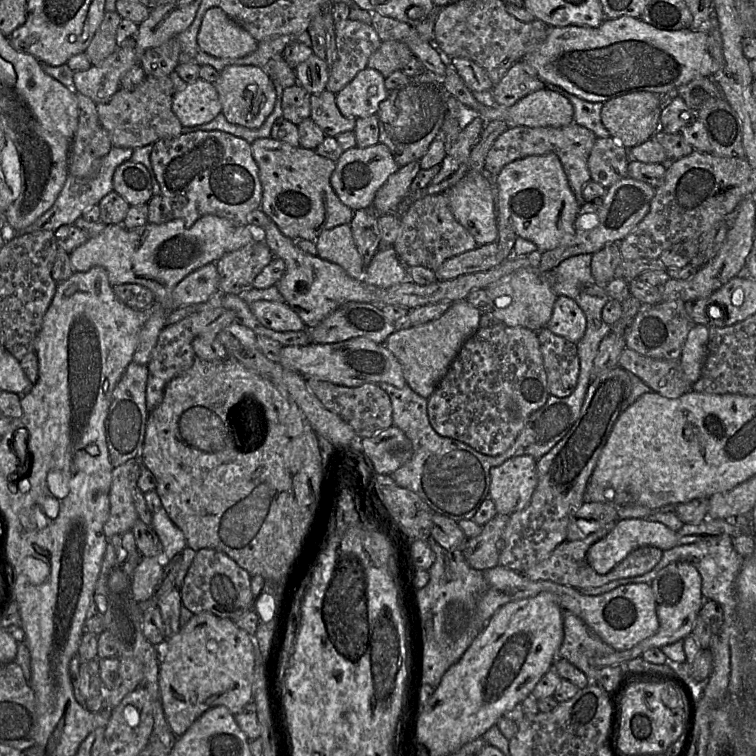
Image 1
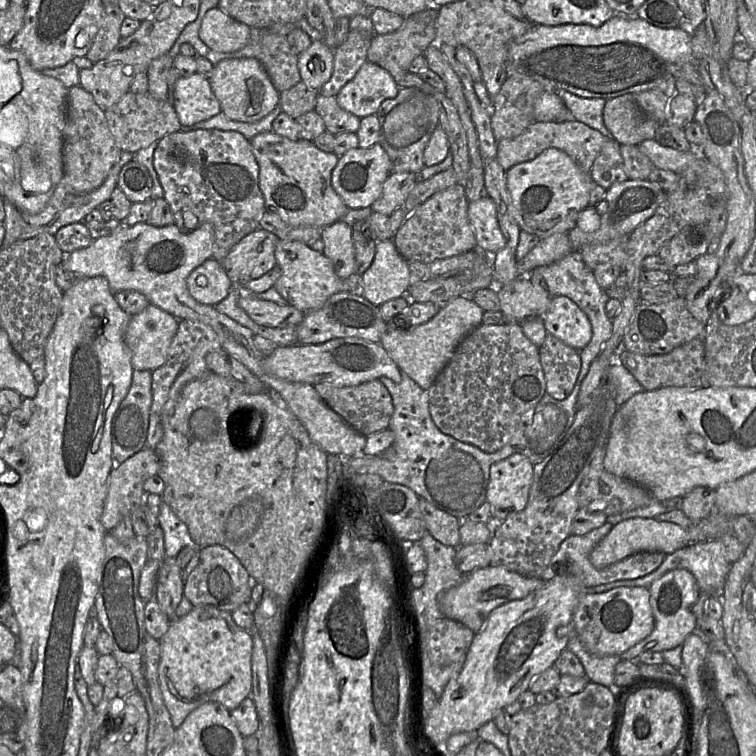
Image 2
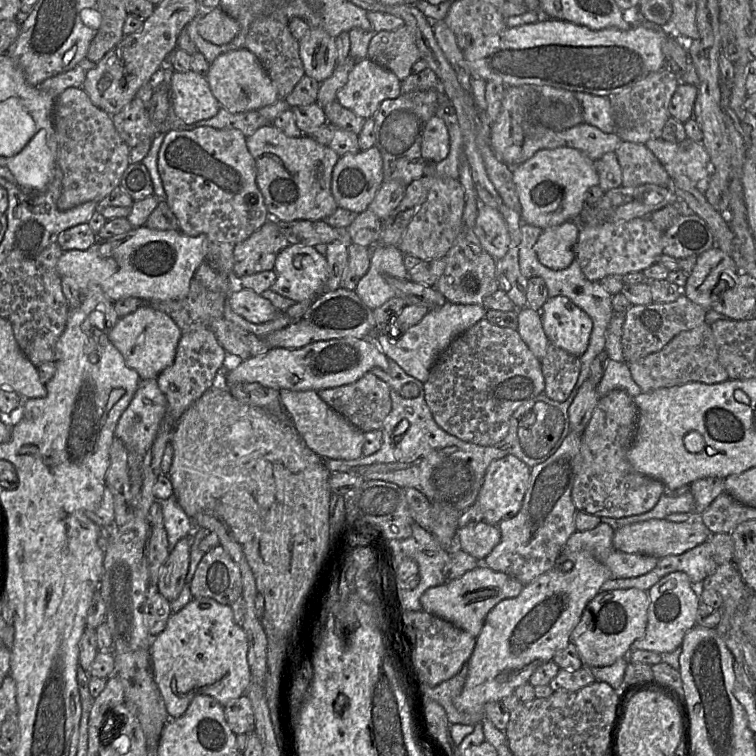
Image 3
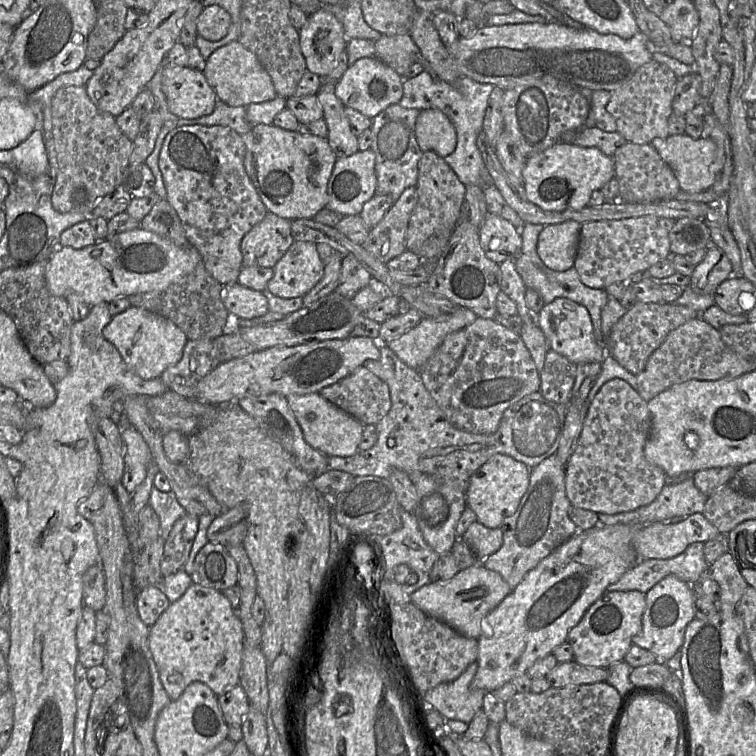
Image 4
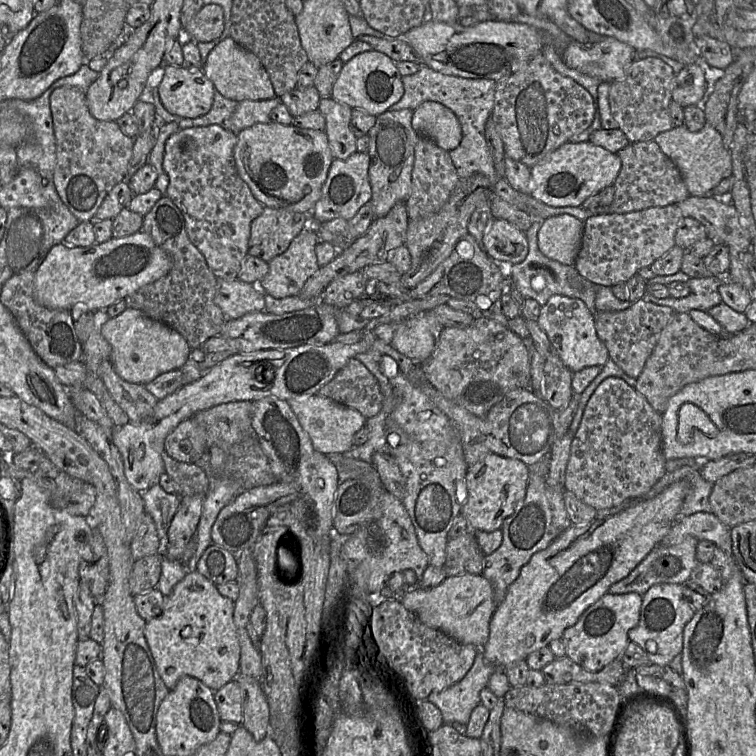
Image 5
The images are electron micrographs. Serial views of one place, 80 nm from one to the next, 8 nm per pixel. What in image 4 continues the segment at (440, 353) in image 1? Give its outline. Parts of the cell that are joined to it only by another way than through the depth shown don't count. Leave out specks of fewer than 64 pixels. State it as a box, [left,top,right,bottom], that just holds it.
[378,306,477,370]

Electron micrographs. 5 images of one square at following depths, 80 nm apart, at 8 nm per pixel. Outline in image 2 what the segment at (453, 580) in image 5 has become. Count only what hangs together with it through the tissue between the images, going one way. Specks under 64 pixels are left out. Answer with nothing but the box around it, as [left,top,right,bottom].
[438,566,544,633]

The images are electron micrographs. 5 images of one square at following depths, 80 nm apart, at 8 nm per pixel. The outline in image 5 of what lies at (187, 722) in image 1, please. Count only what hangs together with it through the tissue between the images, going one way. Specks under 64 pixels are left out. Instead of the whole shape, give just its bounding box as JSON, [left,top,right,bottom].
[144,571,240,691]

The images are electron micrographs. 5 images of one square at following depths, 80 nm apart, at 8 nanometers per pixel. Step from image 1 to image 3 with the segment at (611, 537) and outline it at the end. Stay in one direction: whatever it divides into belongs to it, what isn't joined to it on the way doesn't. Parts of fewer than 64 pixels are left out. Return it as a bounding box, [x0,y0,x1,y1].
[613,515,711,558]

